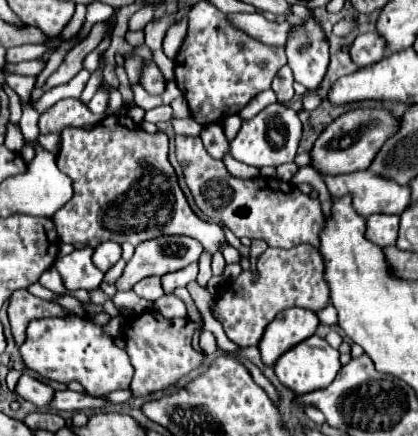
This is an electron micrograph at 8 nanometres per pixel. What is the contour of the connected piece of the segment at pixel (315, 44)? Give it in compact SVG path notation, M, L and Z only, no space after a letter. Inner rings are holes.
M308 19L304 25L296 27L292 41L286 45L286 55L294 71L294 81L302 83L308 91L316 91L330 63L328 41L316 19Z

